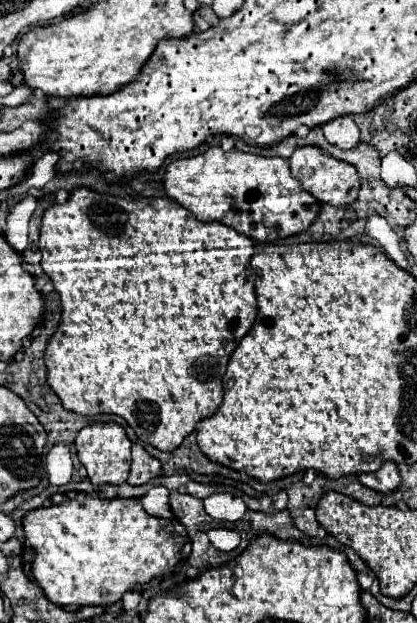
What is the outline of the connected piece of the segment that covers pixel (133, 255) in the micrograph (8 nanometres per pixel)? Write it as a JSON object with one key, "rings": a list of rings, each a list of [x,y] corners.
{"rings":[[[77,189],[69,195],[67,203],[51,205],[43,215],[39,251],[43,255],[41,267],[53,281],[55,289],[61,295],[63,315],[61,325],[47,343],[45,361],[49,369],[49,387],[61,399],[61,405],[79,415],[97,415],[97,413],[115,413],[123,417],[137,437],[161,451],[177,449],[183,439],[195,431],[197,423],[211,417],[223,399],[223,375],[229,363],[231,353],[239,341],[249,333],[257,317],[257,299],[255,299],[255,273],[251,269],[251,257],[255,255],[254,241],[237,233],[231,227],[219,223],[201,223],[195,215],[183,209],[171,199],[121,199],[95,193],[91,189]]]}

